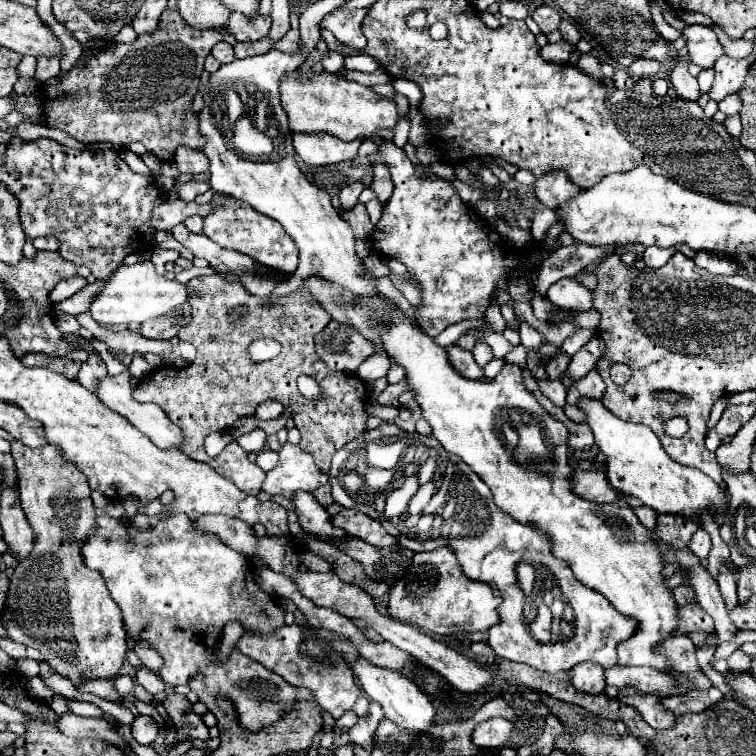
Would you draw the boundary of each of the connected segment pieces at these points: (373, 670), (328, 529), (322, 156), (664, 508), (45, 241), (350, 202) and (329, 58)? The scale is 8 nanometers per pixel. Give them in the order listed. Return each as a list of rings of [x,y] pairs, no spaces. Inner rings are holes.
[[[357,657],[351,665],[351,671],[353,675],[357,677],[361,689],[377,703],[381,703],[383,711],[385,711],[385,717],[391,719],[393,723],[397,723],[399,727],[405,727],[405,729],[417,729],[417,731],[425,731],[429,725],[435,723],[435,707],[431,703],[431,699],[405,675],[397,673],[397,671],[391,671],[391,669],[383,669],[383,667],[377,667],[373,663],[369,663],[367,659],[363,657]]]
[[[295,493],[293,505],[299,517],[301,531],[309,537],[325,541],[329,545],[339,545],[341,541],[349,539],[347,533],[331,525],[331,515],[325,511],[325,507],[317,503],[317,499],[311,493]]]
[[[295,133],[293,135],[293,147],[297,155],[311,167],[319,165],[331,165],[339,161],[353,161],[357,157],[357,149],[363,141],[339,141],[337,137],[331,135],[305,135],[305,133]]]
[[[581,401],[579,409],[587,413],[587,425],[595,435],[595,443],[607,457],[607,473],[615,489],[641,499],[643,505],[655,509],[657,513],[671,513],[697,525],[703,525],[703,513],[717,517],[725,511],[727,497],[723,489],[699,469],[691,469],[671,459],[651,429],[621,421],[607,411],[601,401]]]
[[[37,237],[37,239],[33,239],[33,245],[39,251],[57,251],[59,249],[59,241],[55,241],[55,237]]]
[[[353,181],[353,183],[345,185],[343,191],[341,191],[341,195],[339,195],[341,207],[343,207],[343,209],[351,209],[351,207],[357,203],[357,197],[359,197],[359,193],[361,193],[363,189],[365,189],[365,183],[363,183],[363,181]]]
[[[322,38],[317,44],[317,49],[324,53],[324,58],[321,61],[321,64],[327,72],[335,74],[337,71],[343,68],[345,59],[343,55],[327,49],[325,44],[326,43]]]

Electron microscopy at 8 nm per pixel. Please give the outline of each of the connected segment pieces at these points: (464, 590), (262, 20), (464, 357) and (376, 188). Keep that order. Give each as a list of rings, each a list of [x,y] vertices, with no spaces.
[[[435,549],[431,553],[415,553],[411,567],[389,593],[387,611],[393,619],[411,623],[435,635],[453,635],[457,631],[487,631],[499,623],[499,597],[483,581],[471,581],[459,569],[457,557],[451,549]]]
[[[231,15],[225,23],[225,29],[237,39],[237,41],[259,41],[269,33],[271,27],[271,17],[259,15],[255,21],[245,19],[243,15]]]
[[[449,345],[447,353],[449,353],[449,359],[451,359],[451,365],[455,365],[455,369],[459,369],[459,373],[463,377],[479,380],[485,376],[483,369],[475,363],[471,351],[465,351],[465,349],[457,347],[457,345]]]
[[[375,163],[373,165],[373,183],[369,185],[369,189],[377,195],[379,203],[385,203],[391,197],[393,181],[389,177],[389,171],[387,171],[385,163]]]

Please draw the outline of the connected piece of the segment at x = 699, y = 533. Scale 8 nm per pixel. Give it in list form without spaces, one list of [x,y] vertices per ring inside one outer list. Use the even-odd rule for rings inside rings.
[[[697,529],[691,543],[689,543],[689,551],[695,553],[699,559],[705,559],[711,551],[711,539],[709,539],[709,533],[705,529]]]

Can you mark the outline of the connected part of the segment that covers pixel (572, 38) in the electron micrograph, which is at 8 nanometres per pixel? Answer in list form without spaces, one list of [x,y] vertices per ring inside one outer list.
[[[563,19],[563,21],[561,21],[561,25],[559,25],[559,33],[561,33],[561,35],[563,35],[563,39],[565,39],[565,41],[569,41],[571,45],[577,45],[577,41],[581,39],[579,31],[575,29],[575,25],[571,25],[567,19]]]

